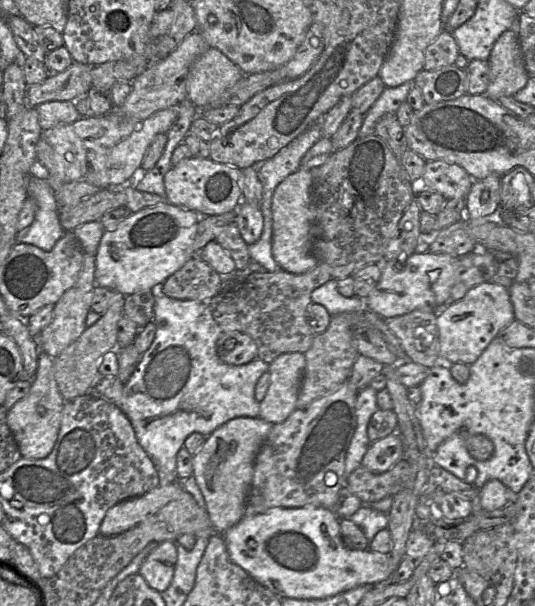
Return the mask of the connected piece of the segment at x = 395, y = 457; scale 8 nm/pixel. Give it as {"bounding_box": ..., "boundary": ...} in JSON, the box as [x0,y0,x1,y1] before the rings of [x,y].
{"bounding_box":[361,433,404,474],"boundary":[[[394,433],[372,442],[363,457],[361,466],[374,474],[382,474],[391,469],[404,456],[404,443],[401,437]]]}

